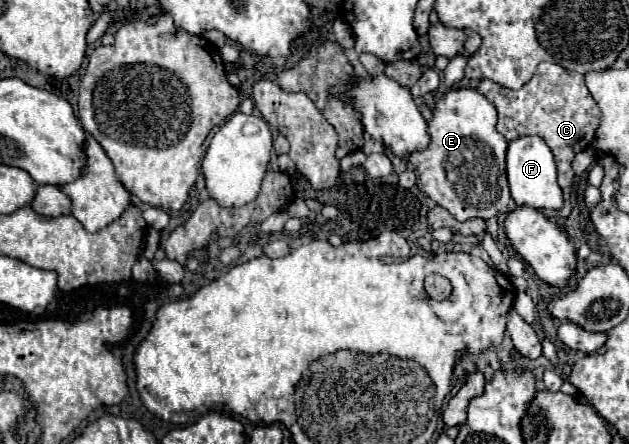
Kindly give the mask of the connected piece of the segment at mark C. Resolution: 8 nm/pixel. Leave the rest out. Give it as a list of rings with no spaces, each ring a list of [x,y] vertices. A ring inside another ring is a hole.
[[[541,62],[535,76],[519,90],[509,90],[491,80],[481,80],[477,90],[489,102],[495,104],[499,112],[497,130],[509,142],[521,136],[531,136],[531,134],[541,136],[555,156],[557,172],[559,172],[559,186],[561,188],[571,186],[575,178],[571,162],[577,152],[585,150],[593,142],[595,130],[599,126],[599,118],[601,118],[597,102],[593,100],[591,92],[585,86],[585,76],[579,72],[571,72],[553,62]],[[581,108],[587,108],[587,110],[581,110]]]

